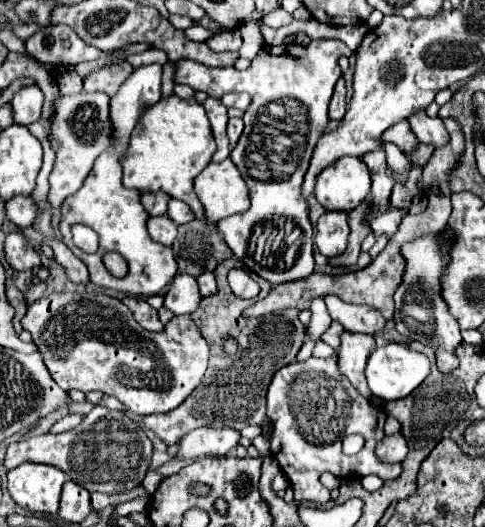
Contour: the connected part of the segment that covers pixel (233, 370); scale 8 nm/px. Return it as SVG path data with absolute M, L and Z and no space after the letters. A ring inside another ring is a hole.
M229 258L227 262L221 262L217 266L215 276L217 284L221 290L213 298L203 298L201 306L193 312L193 320L197 320L197 326L201 334L205 334L205 340L211 346L211 360L209 368L201 380L201 384L189 394L189 398L177 406L171 412L165 414L151 414L145 416L145 428L153 430L165 444L177 444L185 434L199 426L215 426L215 428L233 428L233 430L243 430L245 426L257 424L261 426L267 412L265 412L265 396L267 396L267 386L273 378L273 374L291 364L301 348L301 344L307 338L305 326L299 322L299 312L297 310L285 310L277 316L265 316L265 318L241 318L241 312L255 304L259 298L265 298L271 290L271 284L259 276L255 280L259 282L261 292L253 300L241 300L237 298L229 284L227 284L227 272L231 268L243 266L237 258ZM227 338L237 340L239 352L235 356L227 356L223 350L223 342Z

